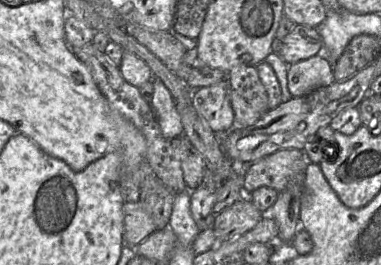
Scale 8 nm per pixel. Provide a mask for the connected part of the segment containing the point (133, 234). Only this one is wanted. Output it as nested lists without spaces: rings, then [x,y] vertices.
[[[140,201],[125,202],[123,204],[123,240],[137,246],[150,234],[155,232],[155,225],[151,216],[144,209]]]

